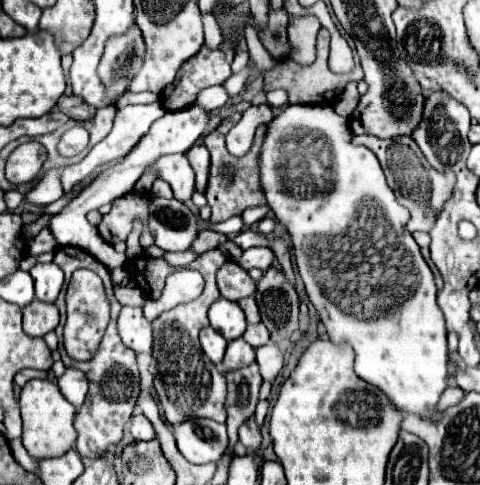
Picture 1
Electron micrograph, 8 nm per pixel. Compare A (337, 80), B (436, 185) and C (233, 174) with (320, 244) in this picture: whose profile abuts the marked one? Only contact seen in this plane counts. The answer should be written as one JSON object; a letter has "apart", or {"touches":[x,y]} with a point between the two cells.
{"A":{"touches":[311,103]},"B":{"touches":[386,180]},"C":{"touches":[258,167]}}

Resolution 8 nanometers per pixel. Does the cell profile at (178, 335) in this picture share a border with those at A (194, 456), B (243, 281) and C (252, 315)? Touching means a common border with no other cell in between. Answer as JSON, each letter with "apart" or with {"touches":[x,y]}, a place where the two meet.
{"A":{"touches":[199,417]},"B":{"touches":[216,278]},"C":"apart"}

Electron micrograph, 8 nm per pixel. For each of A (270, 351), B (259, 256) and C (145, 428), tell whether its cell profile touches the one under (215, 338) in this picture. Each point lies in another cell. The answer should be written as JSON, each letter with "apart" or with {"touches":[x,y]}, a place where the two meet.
{"A":"apart","B":"apart","C":"apart"}

